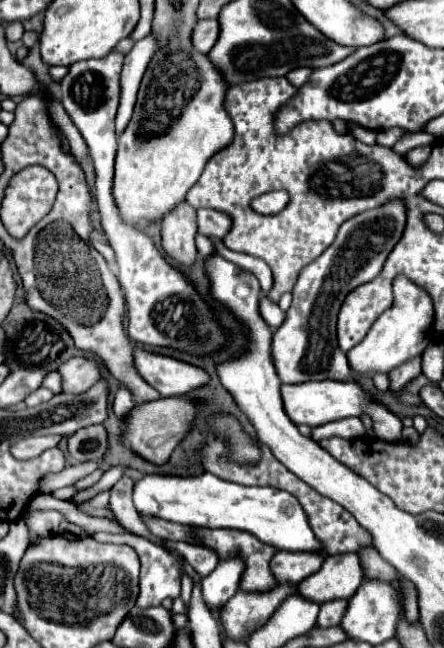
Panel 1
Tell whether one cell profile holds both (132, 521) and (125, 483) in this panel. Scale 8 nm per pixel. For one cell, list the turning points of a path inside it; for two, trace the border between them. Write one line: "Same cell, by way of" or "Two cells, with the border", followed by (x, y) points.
Same cell, by way of (127, 502)

